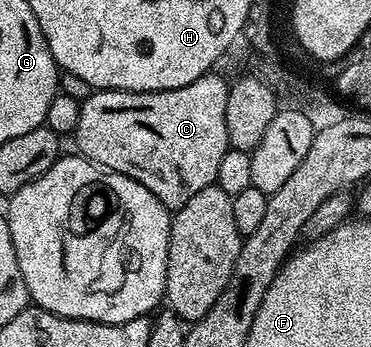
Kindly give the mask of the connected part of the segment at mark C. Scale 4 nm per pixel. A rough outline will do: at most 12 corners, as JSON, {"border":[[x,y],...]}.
{"border":[[229,81],[96,90],[79,155],[175,210],[215,184]]}

